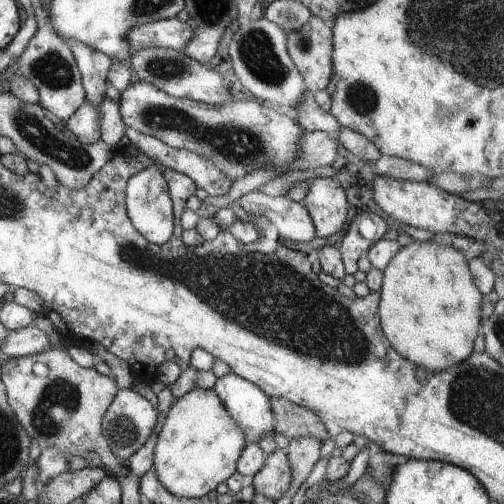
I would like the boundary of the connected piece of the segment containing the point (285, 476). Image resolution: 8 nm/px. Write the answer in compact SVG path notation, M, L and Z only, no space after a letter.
M277 448L267 455L262 468L250 479L259 492L275 502L288 492L291 486L291 464L287 454Z

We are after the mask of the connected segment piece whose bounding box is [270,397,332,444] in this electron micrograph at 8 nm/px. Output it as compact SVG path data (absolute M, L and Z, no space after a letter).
M280 397L271 398L270 404L275 422L273 430L284 434L288 439L312 435L324 444L326 440L332 438L318 415L311 410Z

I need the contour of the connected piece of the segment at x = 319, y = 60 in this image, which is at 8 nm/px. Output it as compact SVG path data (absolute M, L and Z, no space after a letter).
M313 15L296 34L287 34L287 49L303 76L308 92L325 89L333 75L333 30L330 22Z

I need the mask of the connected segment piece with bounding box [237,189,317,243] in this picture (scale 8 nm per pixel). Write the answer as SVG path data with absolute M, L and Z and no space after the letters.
M257 189L242 195L237 202L250 214L265 215L284 240L306 243L317 236L312 217L301 201L282 195L271 197Z

